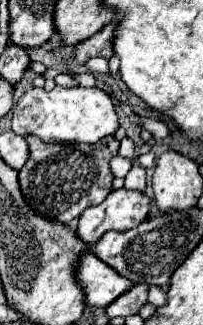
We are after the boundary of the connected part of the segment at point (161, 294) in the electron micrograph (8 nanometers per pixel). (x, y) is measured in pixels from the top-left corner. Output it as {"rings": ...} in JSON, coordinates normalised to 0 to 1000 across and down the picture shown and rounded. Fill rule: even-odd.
{"rings":[[[744,877],[729,905],[729,926],[764,945],[808,942],[823,929],[818,898],[793,883]]]}

